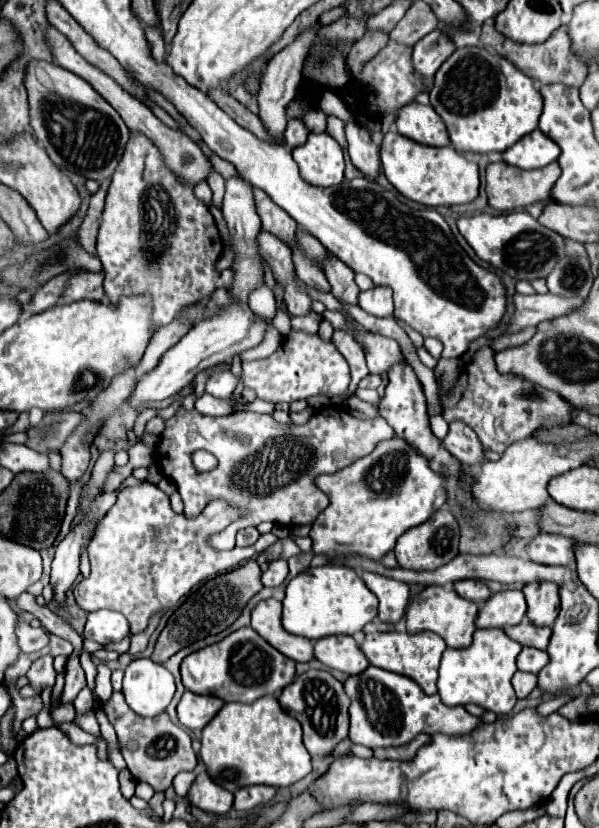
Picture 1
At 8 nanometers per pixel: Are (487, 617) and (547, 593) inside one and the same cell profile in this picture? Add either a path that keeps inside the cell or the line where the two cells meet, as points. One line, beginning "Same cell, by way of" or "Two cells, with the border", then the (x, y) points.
Two cells, with the border (520, 587), (521, 591), (524, 593), (527, 602), (526, 618)

